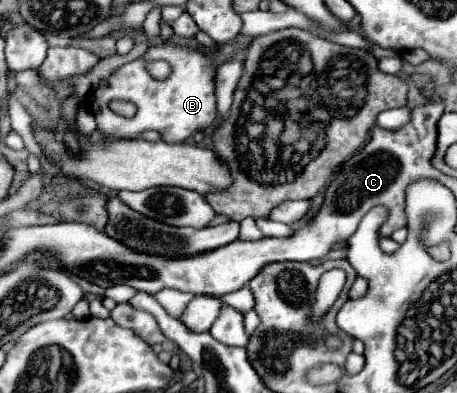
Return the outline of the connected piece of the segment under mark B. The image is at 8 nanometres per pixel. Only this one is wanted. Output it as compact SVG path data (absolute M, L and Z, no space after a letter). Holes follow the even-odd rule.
M158 43L158 45L150 45L148 51L132 61L132 63L126 63L124 67L120 67L114 75L110 75L106 81L100 83L100 87L90 95L88 99L88 107L90 111L94 113L96 117L96 123L98 123L98 129L106 135L106 137L136 137L140 135L142 131L146 129L156 129L164 141L170 141L170 143L182 143L184 139L188 139L194 131L200 131L200 129L206 129L214 119L216 119L216 97L214 97L214 61L206 55L202 55L200 51L194 51L194 49L188 49L188 47L180 47L180 45L172 45L172 43ZM150 61L168 61L170 63L170 69L172 73L166 77L166 79L154 79L148 69L146 69L146 63ZM110 101L130 101L136 105L136 115L134 117L124 117L118 113L114 113L108 103Z

